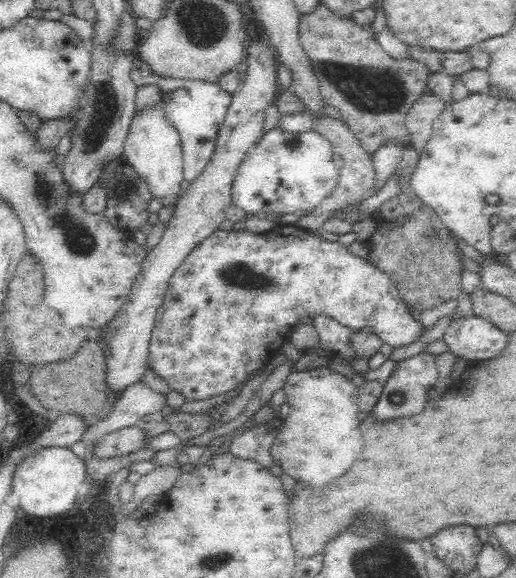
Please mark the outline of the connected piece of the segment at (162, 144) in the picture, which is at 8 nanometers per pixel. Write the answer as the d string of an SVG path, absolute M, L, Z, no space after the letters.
M144 107L132 118L130 129L124 144L122 159L128 162L140 179L150 190L150 197L160 200L163 208L168 209L180 199L180 183L185 183L183 176L182 146L178 132L166 124L162 110Z

